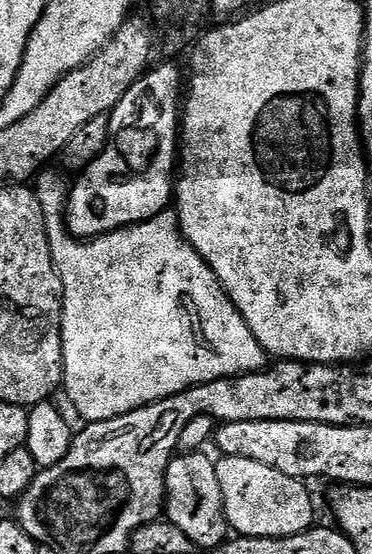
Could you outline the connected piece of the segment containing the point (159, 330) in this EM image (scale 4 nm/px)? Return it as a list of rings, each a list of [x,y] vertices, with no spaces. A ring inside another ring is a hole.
[[[46,170],[37,177],[36,191],[38,194],[38,201],[42,203],[42,209],[44,210],[44,218],[46,219],[46,229],[48,230],[48,242],[50,243],[50,249],[52,250],[52,258],[54,259],[54,265],[56,270],[60,274],[62,279],[62,345],[64,346],[64,370],[62,371],[64,377],[64,393],[70,399],[70,404],[83,416],[83,421],[95,424],[96,422],[104,422],[105,420],[111,420],[117,416],[123,416],[128,414],[132,410],[137,408],[143,408],[149,404],[155,404],[158,400],[167,400],[169,396],[177,396],[179,392],[183,392],[185,388],[192,388],[195,384],[207,384],[213,380],[218,380],[221,376],[242,376],[246,372],[257,372],[265,369],[268,364],[268,354],[260,346],[260,342],[256,342],[256,338],[252,334],[252,330],[248,330],[248,326],[244,322],[244,318],[236,310],[236,306],[228,298],[228,294],[223,290],[221,282],[216,278],[216,274],[212,274],[212,270],[208,266],[208,262],[204,262],[204,258],[200,258],[200,254],[196,254],[196,250],[188,243],[184,234],[182,233],[182,227],[178,225],[178,213],[174,210],[167,210],[161,212],[159,216],[154,216],[150,220],[146,220],[141,226],[135,226],[133,228],[121,228],[115,232],[109,232],[106,236],[98,236],[94,240],[79,240],[78,237],[73,236],[70,233],[69,227],[66,223],[66,202],[68,199],[68,180],[62,176],[57,176],[56,173]]]

